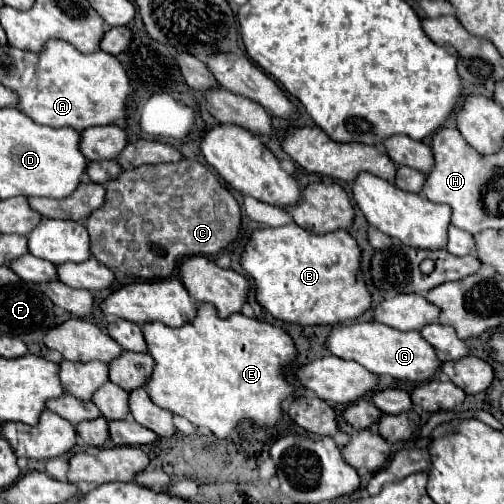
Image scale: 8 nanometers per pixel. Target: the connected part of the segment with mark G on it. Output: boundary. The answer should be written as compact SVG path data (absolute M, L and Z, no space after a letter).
M375 321L333 327L327 335L325 347L335 357L355 361L375 375L391 375L393 379L429 381L429 379L433 379L435 371L439 371L439 367L441 367L441 363L435 359L435 351L431 351L431 345L417 331L401 333L397 329L383 327Z

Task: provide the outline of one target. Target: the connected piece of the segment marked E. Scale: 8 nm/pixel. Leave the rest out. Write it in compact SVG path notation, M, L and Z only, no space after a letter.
M199 303L197 305L197 315L195 315L193 321L189 321L189 323L177 327L177 329L175 327L167 327L167 325L163 325L159 321L155 321L155 323L143 323L143 337L145 337L145 343L147 343L147 351L149 351L149 355L155 361L153 371L151 371L151 375L149 375L147 383L145 383L145 389L149 389L151 401L155 405L159 405L161 409L171 411L173 415L181 415L181 417L189 419L197 427L207 427L219 439L225 439L227 435L231 435L241 419L251 419L257 427L273 427L273 425L277 425L281 421L283 405L293 395L293 385L289 385L287 379L285 379L285 365L295 359L297 351L295 351L293 339L279 325L273 325L273 323L267 323L267 321L259 321L255 317L245 317L243 313L233 313L227 319L219 319L217 311L215 311L215 307L211 307L211 303Z

